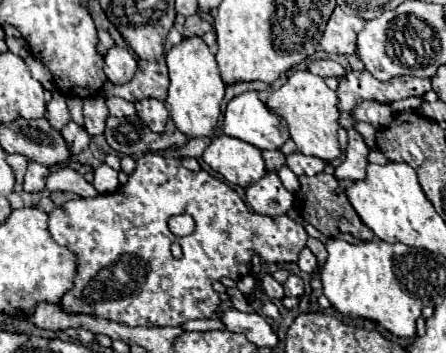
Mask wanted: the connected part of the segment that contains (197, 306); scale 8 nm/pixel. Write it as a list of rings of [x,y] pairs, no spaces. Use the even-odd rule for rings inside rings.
[[[146,153],[142,157],[136,159],[136,169],[128,175],[128,181],[124,185],[118,187],[118,191],[114,193],[104,193],[104,195],[96,195],[96,197],[88,197],[88,199],[74,199],[74,201],[68,201],[60,207],[54,207],[54,211],[50,213],[50,221],[48,221],[48,229],[54,237],[54,241],[58,245],[66,245],[74,257],[76,257],[76,277],[74,277],[74,287],[62,297],[60,301],[60,307],[66,311],[66,313],[82,313],[82,315],[94,315],[94,317],[102,317],[102,319],[108,319],[108,321],[114,321],[114,323],[122,323],[122,325],[130,325],[130,327],[136,327],[136,325],[160,325],[160,327],[172,327],[172,325],[182,325],[190,319],[208,319],[212,317],[218,307],[220,307],[220,297],[218,293],[212,289],[212,283],[214,281],[220,281],[222,277],[228,277],[228,279],[240,279],[244,275],[250,273],[250,261],[252,261],[252,255],[256,253],[264,263],[292,263],[292,261],[298,261],[298,253],[302,251],[302,247],[306,247],[306,241],[308,241],[308,233],[304,231],[304,227],[296,221],[292,221],[290,217],[286,215],[278,215],[278,217],[268,217],[268,215],[258,215],[256,211],[252,211],[242,199],[240,195],[224,181],[216,179],[214,175],[210,175],[208,171],[200,169],[198,173],[186,169],[182,165],[182,161],[178,157],[160,157],[160,155],[154,155],[154,153]],[[178,213],[190,213],[196,221],[196,229],[194,233],[186,235],[186,237],[176,237],[170,233],[168,229],[168,219],[172,215],[178,215]],[[172,243],[180,243],[182,247],[182,257],[180,259],[174,259],[172,251],[170,251],[170,245]]]

